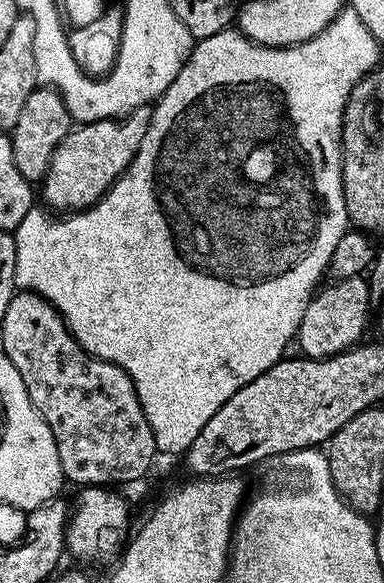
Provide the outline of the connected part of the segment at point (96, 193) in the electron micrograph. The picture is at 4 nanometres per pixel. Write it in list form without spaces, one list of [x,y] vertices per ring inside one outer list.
[[[137,107],[131,114],[124,116],[120,119],[104,119],[103,121],[95,121],[94,123],[83,123],[74,126],[70,130],[69,135],[63,139],[63,141],[55,149],[55,153],[51,157],[51,165],[47,169],[45,178],[39,187],[39,195],[41,195],[45,200],[43,200],[44,206],[46,208],[52,209],[57,213],[72,213],[74,211],[84,211],[86,207],[93,207],[98,203],[101,198],[103,198],[107,192],[111,189],[111,185],[117,178],[122,175],[127,168],[131,165],[131,161],[135,157],[135,153],[139,153],[139,145],[143,145],[143,136],[147,133],[147,125],[151,125],[151,117],[153,116],[153,107]]]

